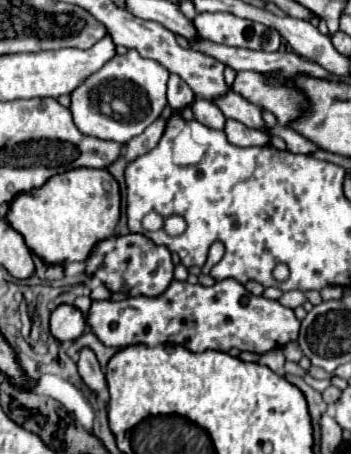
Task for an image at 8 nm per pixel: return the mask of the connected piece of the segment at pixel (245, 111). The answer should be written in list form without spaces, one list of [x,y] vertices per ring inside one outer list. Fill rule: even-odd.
[[[232,89],[228,91],[228,95],[220,95],[220,99],[214,99],[214,103],[228,119],[236,119],[236,121],[244,123],[246,127],[254,127],[254,129],[266,131],[266,125],[262,121],[260,109],[256,105],[248,103],[244,97],[236,95]]]

